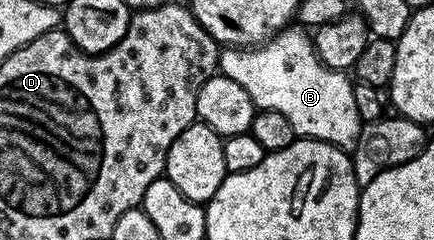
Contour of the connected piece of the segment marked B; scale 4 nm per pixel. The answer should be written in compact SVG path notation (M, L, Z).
M298 27L281 30L275 37L269 38L259 47L226 47L221 50L218 69L221 76L234 79L242 86L257 105L257 108L276 110L286 116L299 138L330 142L344 152L356 149L361 137L364 122L358 115L353 93L353 80L341 70L326 67L315 53L315 44L311 36Z

